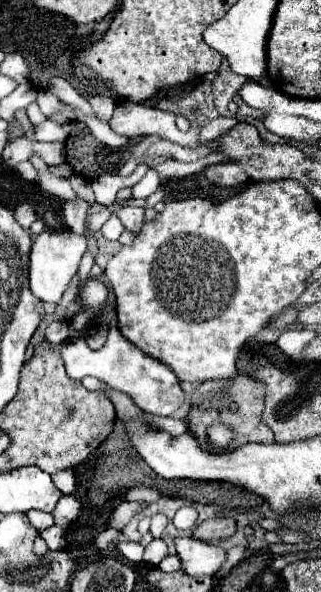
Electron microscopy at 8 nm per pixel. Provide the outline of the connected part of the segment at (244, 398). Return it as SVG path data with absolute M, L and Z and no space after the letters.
M242 374L228 380L216 380L216 382L204 382L196 388L192 394L192 412L188 416L190 432L200 440L206 450L218 452L218 447L208 442L206 428L212 424L224 424L231 428L234 438L229 449L236 449L246 442L258 442L258 444L274 444L274 434L261 419L262 408L264 408L264 396L266 396L266 384Z

